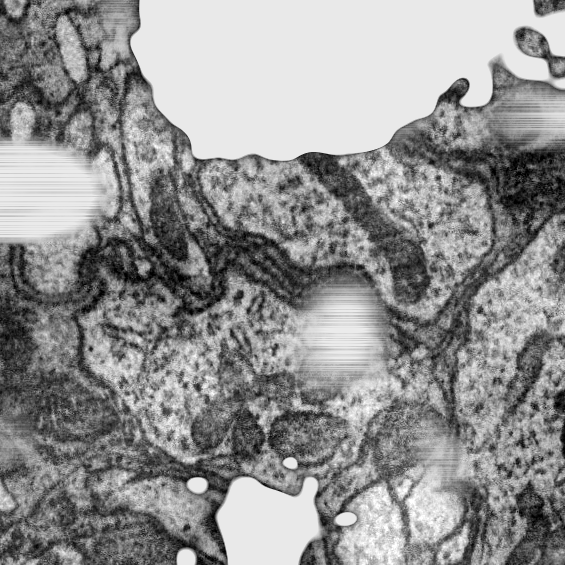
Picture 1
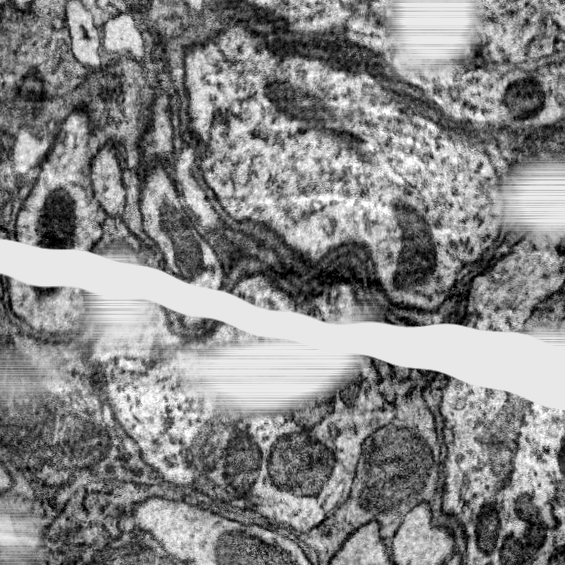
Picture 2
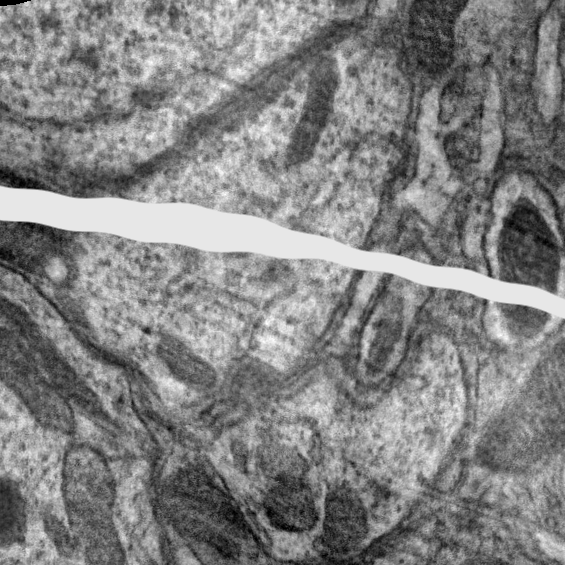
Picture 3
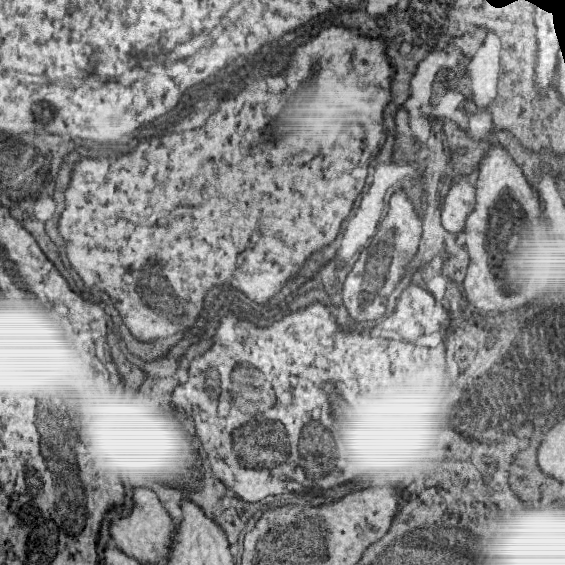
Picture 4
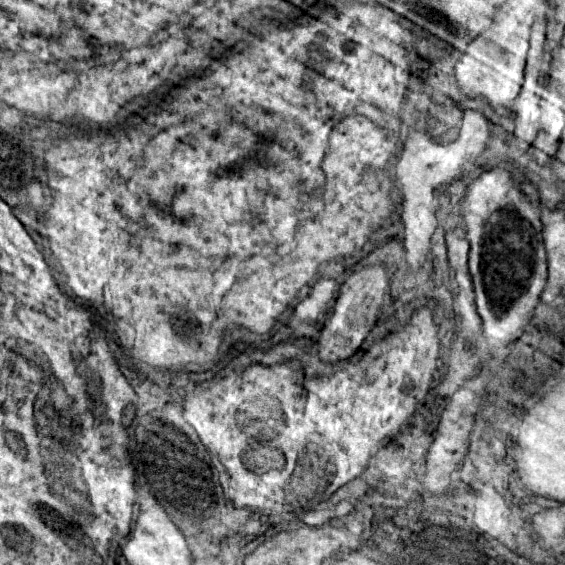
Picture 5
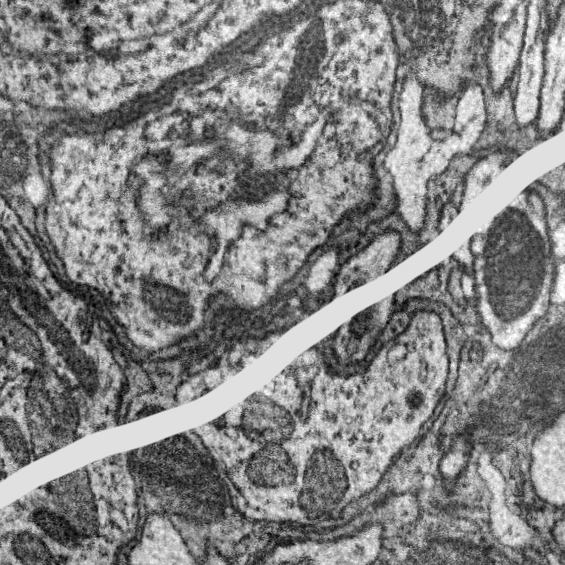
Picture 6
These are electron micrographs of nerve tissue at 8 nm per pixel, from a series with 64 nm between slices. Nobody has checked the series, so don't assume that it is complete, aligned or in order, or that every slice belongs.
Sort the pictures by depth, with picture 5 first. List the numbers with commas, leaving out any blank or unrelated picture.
5, 6, 3, 4, 2, 1

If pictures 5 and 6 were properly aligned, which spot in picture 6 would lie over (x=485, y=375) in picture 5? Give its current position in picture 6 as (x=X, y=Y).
(x=491, y=386)

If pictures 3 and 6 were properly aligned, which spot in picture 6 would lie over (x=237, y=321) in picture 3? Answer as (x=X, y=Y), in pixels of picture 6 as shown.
(x=210, y=239)

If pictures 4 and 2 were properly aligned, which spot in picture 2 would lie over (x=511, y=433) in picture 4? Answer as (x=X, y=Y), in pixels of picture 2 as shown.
(x=46, y=460)

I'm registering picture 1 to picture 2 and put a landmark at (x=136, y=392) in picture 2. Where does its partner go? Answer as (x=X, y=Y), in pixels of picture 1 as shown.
(x=142, y=368)

